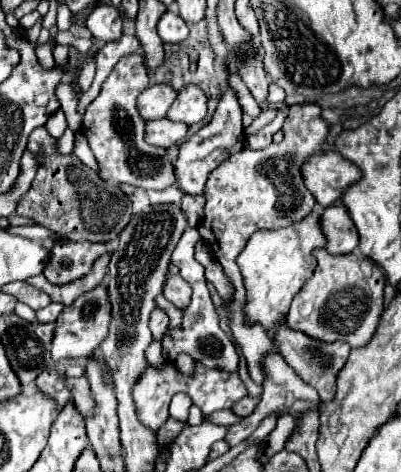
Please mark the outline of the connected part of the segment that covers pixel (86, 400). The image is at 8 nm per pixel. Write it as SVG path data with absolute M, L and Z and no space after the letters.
M79 377L79 379L67 379L67 387L71 387L73 391L73 403L77 407L79 413L83 413L83 417L93 417L93 393L89 389L89 379L87 377Z

